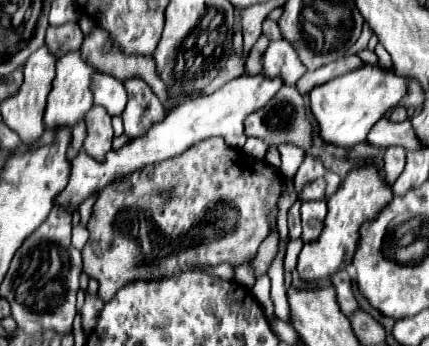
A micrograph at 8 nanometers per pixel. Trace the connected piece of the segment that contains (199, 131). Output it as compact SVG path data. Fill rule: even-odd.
M263 73L253 77L241 75L211 95L197 97L179 103L177 107L171 107L163 117L163 121L153 123L145 135L131 139L121 149L111 149L105 155L105 161L93 161L93 157L81 151L75 159L71 159L69 185L57 195L55 207L69 209L69 213L73 215L87 197L97 195L101 189L105 189L105 185L117 181L117 177L125 177L125 173L133 173L137 169L143 169L145 165L155 165L159 161L173 159L181 155L185 149L189 149L191 145L209 137L223 137L227 145L241 149L245 145L245 127L243 127L245 117L265 107L273 99L273 95L281 89L281 85L283 85L281 79L269 79Z

